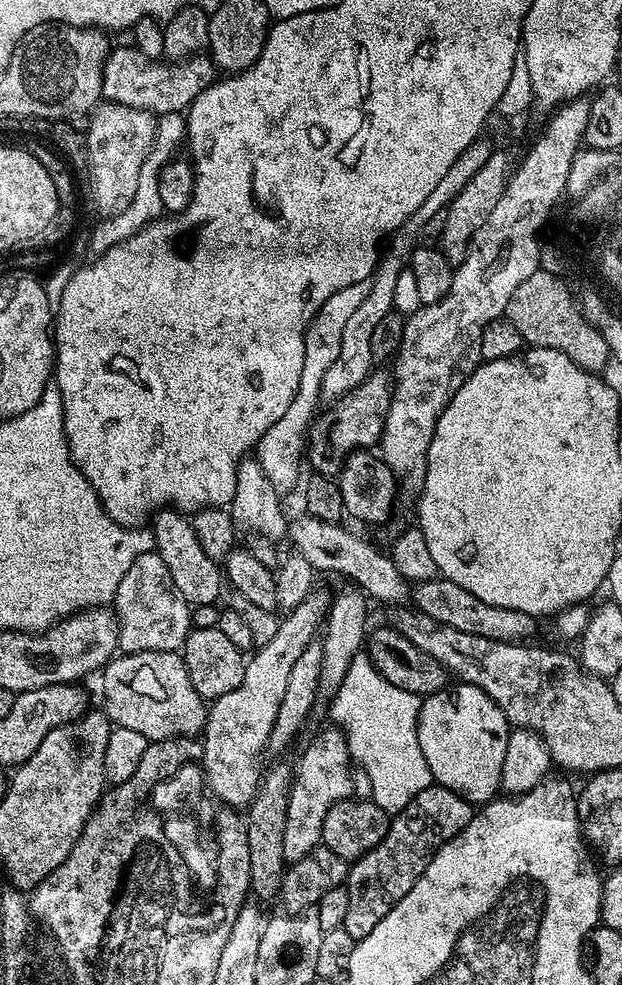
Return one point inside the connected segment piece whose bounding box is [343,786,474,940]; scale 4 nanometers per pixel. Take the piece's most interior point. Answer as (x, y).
(376, 882)

